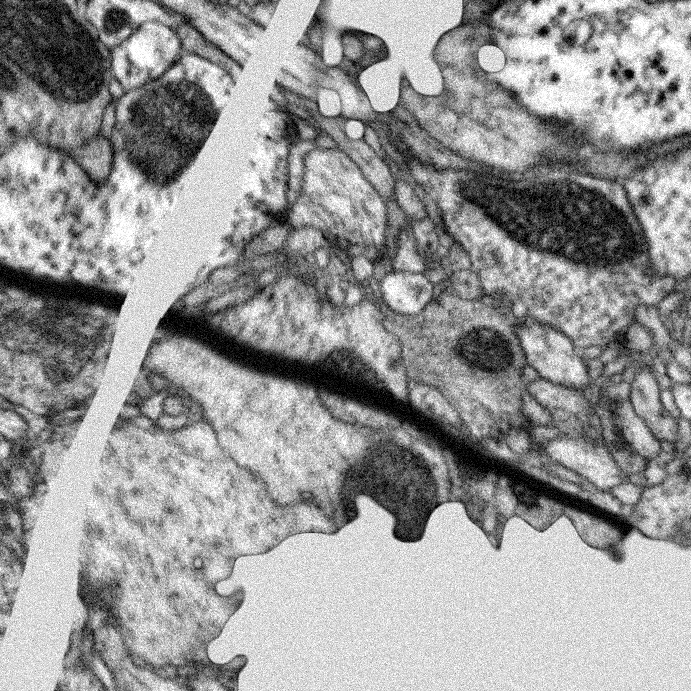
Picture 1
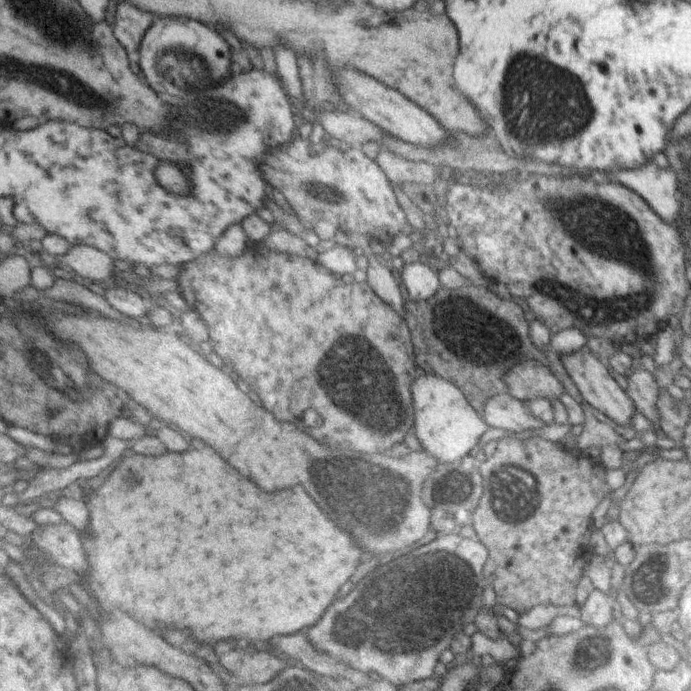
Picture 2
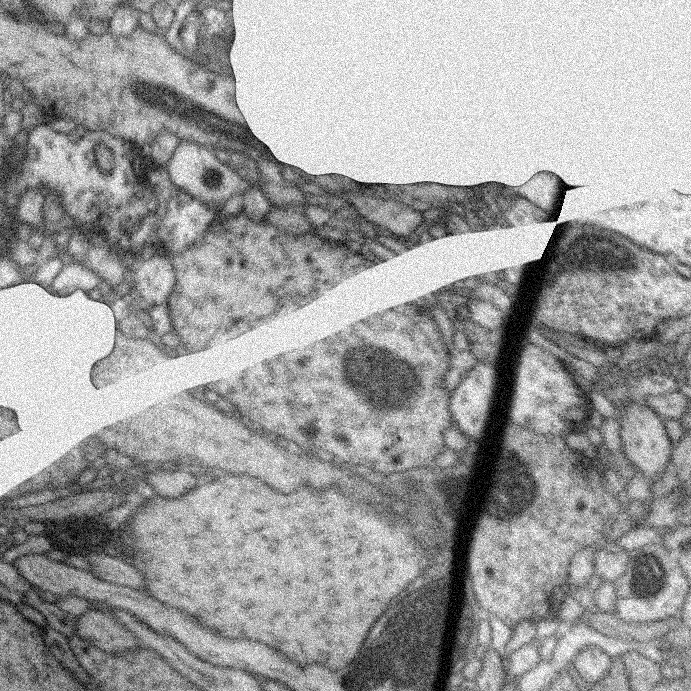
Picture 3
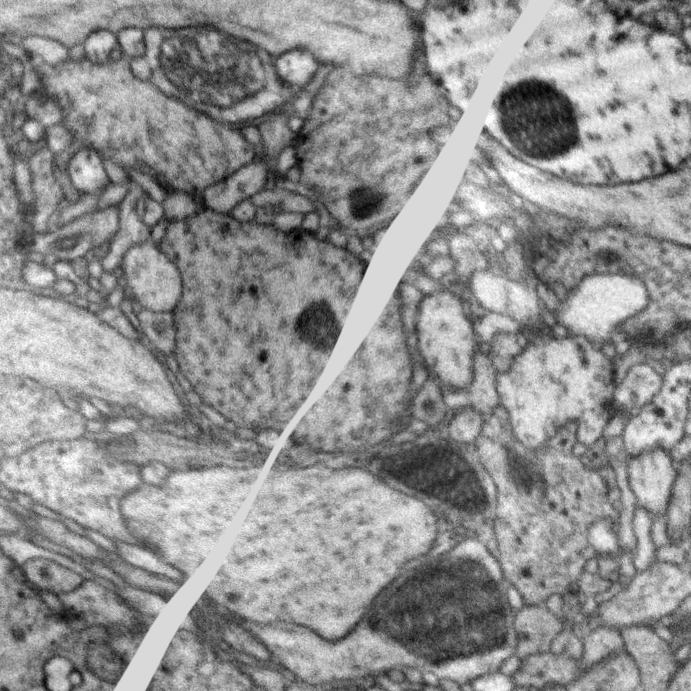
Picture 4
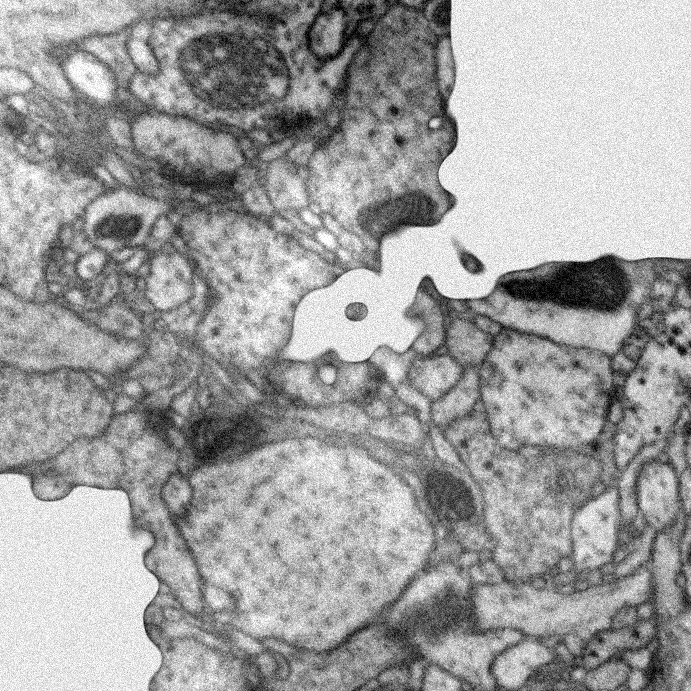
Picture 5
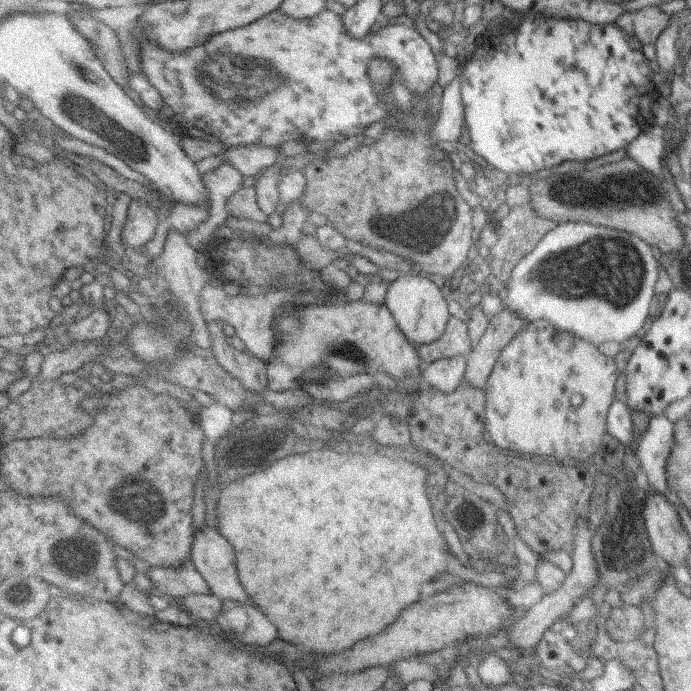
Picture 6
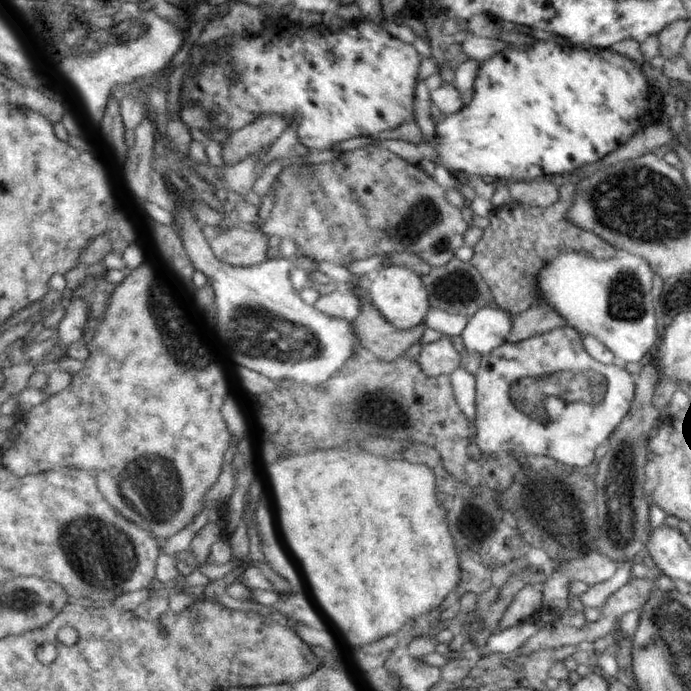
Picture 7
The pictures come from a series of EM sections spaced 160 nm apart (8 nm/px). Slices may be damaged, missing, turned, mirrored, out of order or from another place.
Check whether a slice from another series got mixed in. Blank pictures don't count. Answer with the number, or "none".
none

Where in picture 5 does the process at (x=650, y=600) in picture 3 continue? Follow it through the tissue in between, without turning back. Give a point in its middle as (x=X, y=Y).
(x=588, y=612)

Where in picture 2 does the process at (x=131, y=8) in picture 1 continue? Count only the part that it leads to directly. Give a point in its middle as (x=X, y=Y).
(x=131, y=23)

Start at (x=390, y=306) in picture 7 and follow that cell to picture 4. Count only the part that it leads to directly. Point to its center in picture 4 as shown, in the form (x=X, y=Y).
(x=445, y=338)

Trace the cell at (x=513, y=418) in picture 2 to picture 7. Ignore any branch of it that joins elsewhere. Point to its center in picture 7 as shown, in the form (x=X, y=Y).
(x=437, y=358)

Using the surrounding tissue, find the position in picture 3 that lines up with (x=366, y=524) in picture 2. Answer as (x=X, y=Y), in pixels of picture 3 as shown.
(x=396, y=548)

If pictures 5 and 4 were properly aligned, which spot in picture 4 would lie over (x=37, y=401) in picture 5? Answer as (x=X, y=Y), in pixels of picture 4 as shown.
(x=17, y=396)

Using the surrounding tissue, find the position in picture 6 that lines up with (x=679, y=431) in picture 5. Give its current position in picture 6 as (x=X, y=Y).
(x=666, y=432)

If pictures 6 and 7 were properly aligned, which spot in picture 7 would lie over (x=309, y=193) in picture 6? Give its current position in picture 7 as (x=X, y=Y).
(x=283, y=198)

